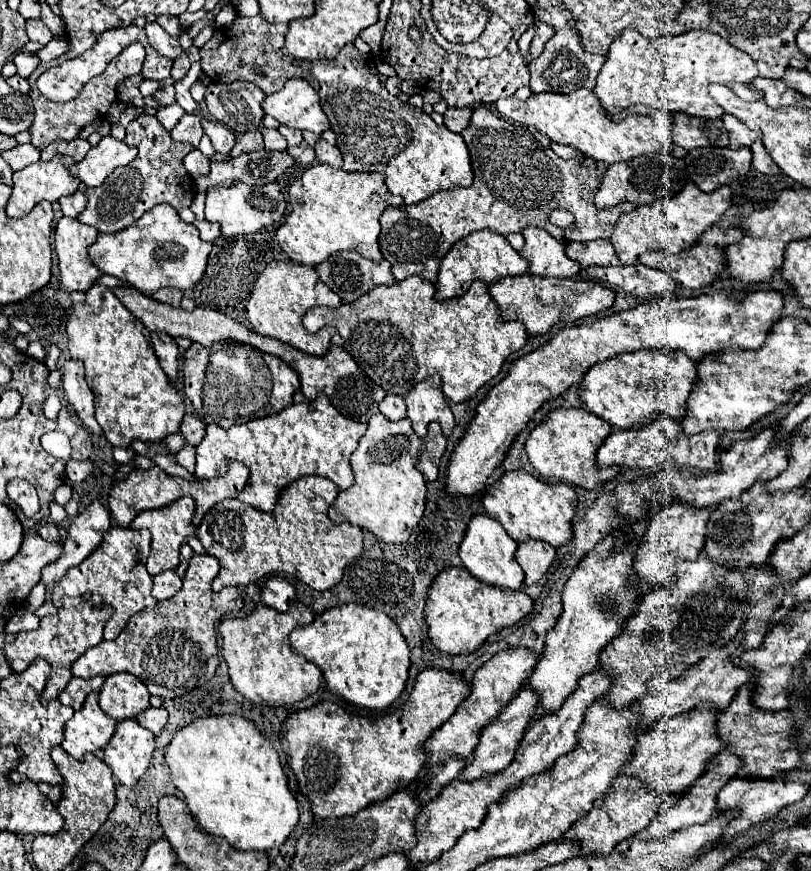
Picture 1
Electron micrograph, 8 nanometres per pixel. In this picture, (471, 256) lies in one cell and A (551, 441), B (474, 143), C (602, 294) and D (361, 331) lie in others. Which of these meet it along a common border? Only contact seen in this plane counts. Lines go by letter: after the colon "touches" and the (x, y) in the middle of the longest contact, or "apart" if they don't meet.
A: apart
B: touches (459, 240)
C: touches (507, 276)
D: touches (459, 295)

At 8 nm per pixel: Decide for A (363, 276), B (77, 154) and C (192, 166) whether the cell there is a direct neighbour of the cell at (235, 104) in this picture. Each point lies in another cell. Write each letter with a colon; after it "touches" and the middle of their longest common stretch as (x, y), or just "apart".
A: apart
B: apart
C: apart

